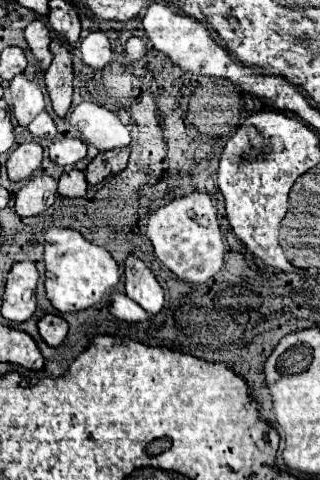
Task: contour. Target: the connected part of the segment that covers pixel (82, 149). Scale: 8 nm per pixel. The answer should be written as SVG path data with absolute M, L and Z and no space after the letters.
M61 139L53 141L49 147L49 157L57 165L75 165L87 155L87 145L81 139Z

